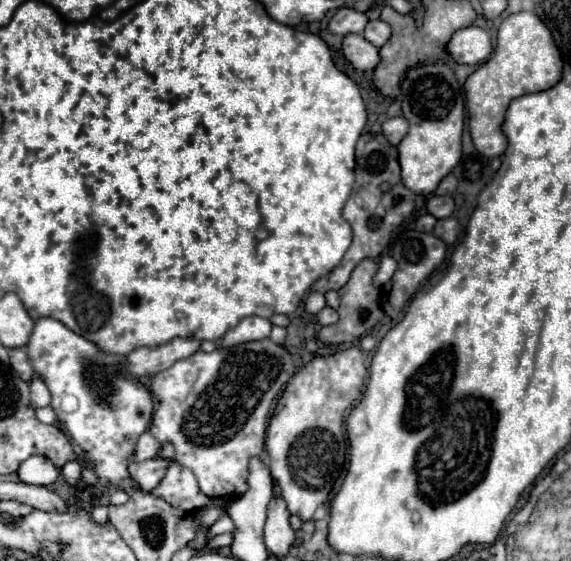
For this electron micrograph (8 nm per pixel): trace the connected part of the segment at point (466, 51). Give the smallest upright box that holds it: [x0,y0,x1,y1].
[448,25,492,65]

